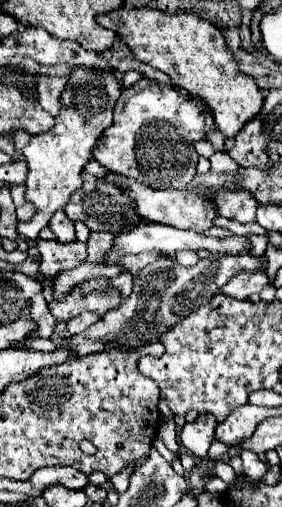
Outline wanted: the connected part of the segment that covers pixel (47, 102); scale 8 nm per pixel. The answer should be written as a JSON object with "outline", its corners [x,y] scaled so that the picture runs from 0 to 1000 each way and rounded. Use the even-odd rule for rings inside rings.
{"outline":[[[131,146],[124,158],[131,158],[131,174],[138,174],[145,213],[167,217],[181,229],[195,229],[209,221],[209,213],[216,213],[209,185],[223,181],[238,158],[202,154],[202,150],[152,150],[152,146]]]}

